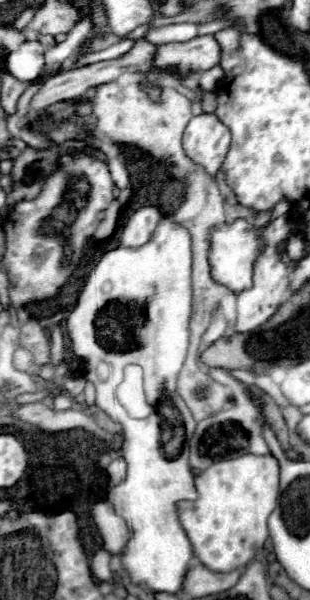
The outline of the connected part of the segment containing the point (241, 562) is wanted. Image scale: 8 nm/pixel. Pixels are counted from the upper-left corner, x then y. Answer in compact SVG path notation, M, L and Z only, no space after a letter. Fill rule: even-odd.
M273 455L217 461L195 475L195 501L179 501L177 513L195 559L217 573L245 567L267 541L267 519L279 499L279 463Z

